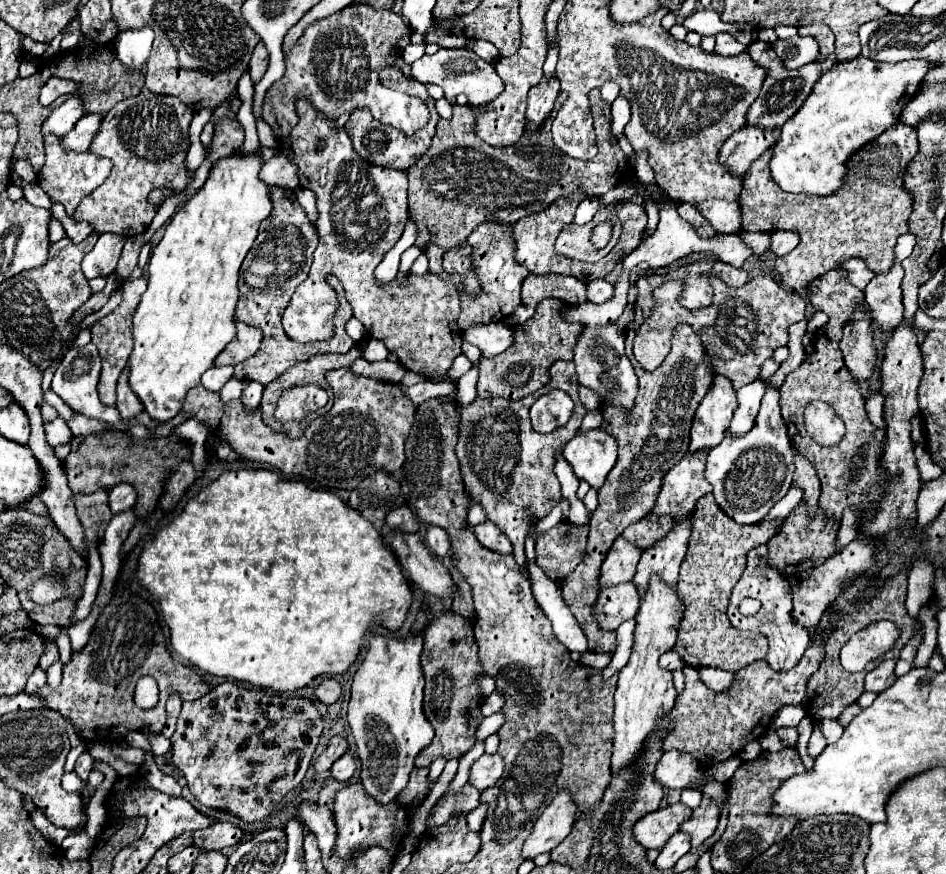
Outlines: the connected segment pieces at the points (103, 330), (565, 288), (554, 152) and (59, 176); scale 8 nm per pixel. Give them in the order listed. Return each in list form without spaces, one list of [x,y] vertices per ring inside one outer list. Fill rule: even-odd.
[[[136,278],[136,280],[124,280],[122,286],[122,302],[102,320],[98,320],[96,324],[90,326],[90,334],[92,334],[92,342],[98,346],[100,358],[102,358],[102,372],[100,372],[100,382],[98,382],[98,394],[100,400],[104,400],[106,406],[114,406],[116,402],[116,382],[120,372],[126,368],[128,364],[128,356],[132,352],[132,316],[134,310],[146,290],[146,278]]]
[[[528,274],[522,284],[522,304],[514,310],[512,322],[520,324],[530,320],[544,298],[558,298],[566,304],[584,304],[588,302],[586,284],[564,274]]]
[[[600,90],[590,92],[590,106],[592,106],[592,116],[594,118],[594,130],[596,130],[596,143],[598,154],[592,160],[576,160],[560,152],[552,140],[551,126],[561,108],[568,98],[565,91],[559,93],[555,106],[542,126],[538,134],[524,134],[516,146],[512,148],[490,148],[486,142],[482,142],[474,134],[474,118],[472,118],[472,108],[470,106],[460,106],[454,104],[454,116],[450,120],[440,120],[436,136],[432,138],[432,146],[428,152],[416,162],[416,166],[408,168],[408,206],[410,206],[410,216],[418,224],[418,238],[416,246],[426,250],[430,244],[442,246],[444,252],[444,270],[448,274],[458,274],[464,282],[464,288],[470,292],[478,292],[478,280],[474,276],[472,260],[470,260],[470,250],[464,246],[464,240],[468,234],[484,220],[498,220],[498,222],[516,222],[532,212],[542,212],[548,208],[552,202],[558,198],[570,196],[574,190],[584,190],[588,196],[602,196],[610,188],[614,188],[622,180],[622,160],[624,160],[624,170],[628,172],[628,158],[622,156],[622,148],[618,146],[616,140],[612,140],[612,130],[610,130],[610,104],[600,98]],[[456,220],[456,228],[448,228]]]
[[[44,134],[44,150],[46,150],[46,164],[42,168],[42,174],[38,176],[38,186],[52,198],[52,202],[60,202],[68,216],[72,218],[76,206],[84,196],[88,196],[92,190],[96,190],[112,170],[112,160],[100,158],[92,152],[66,152],[62,148],[62,138]]]

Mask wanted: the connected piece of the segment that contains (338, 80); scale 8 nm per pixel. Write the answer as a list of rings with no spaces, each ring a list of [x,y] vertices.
[[[352,4],[328,18],[316,20],[314,24],[310,24],[304,34],[296,40],[296,44],[292,46],[292,50],[286,54],[286,74],[274,82],[268,92],[266,92],[266,100],[264,100],[264,120],[270,124],[272,132],[276,134],[276,138],[288,138],[290,130],[296,126],[298,118],[296,118],[296,108],[294,102],[298,98],[310,98],[312,104],[316,106],[316,110],[320,110],[320,114],[328,116],[328,118],[338,118],[344,112],[354,112],[358,108],[368,106],[372,116],[376,120],[380,120],[382,124],[394,126],[402,132],[414,134],[416,130],[424,128],[424,124],[428,124],[428,106],[424,104],[424,100],[410,96],[410,94],[400,94],[394,92],[390,88],[384,88],[378,80],[378,72],[392,64],[402,50],[410,44],[410,28],[402,22],[402,18],[390,10],[374,10],[372,6],[366,4]]]

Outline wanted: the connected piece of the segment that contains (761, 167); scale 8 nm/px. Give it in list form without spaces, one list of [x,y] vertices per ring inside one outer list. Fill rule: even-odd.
[[[898,122],[848,160],[848,176],[836,194],[818,198],[788,194],[772,182],[768,170],[768,160],[772,158],[770,148],[752,162],[748,174],[744,176],[744,188],[738,196],[742,212],[740,228],[744,232],[794,230],[800,234],[800,246],[782,256],[776,264],[782,284],[794,288],[796,292],[806,290],[812,280],[850,258],[862,258],[876,274],[888,272],[894,264],[894,242],[906,232],[908,216],[912,212],[912,198],[902,186],[902,176],[916,152],[916,128],[908,128]]]

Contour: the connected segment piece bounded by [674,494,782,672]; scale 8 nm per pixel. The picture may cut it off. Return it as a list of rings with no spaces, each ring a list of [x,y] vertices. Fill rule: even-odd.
[[[712,494],[704,496],[696,504],[692,520],[694,520],[692,538],[688,544],[686,558],[680,566],[678,580],[678,590],[682,602],[686,604],[686,612],[678,628],[678,642],[674,650],[692,668],[714,666],[738,672],[740,668],[766,658],[768,642],[760,634],[740,632],[732,628],[726,616],[730,594],[744,572],[746,554],[754,546],[766,544],[780,530],[782,520],[764,520],[761,524],[750,525],[736,524],[720,510]]]

